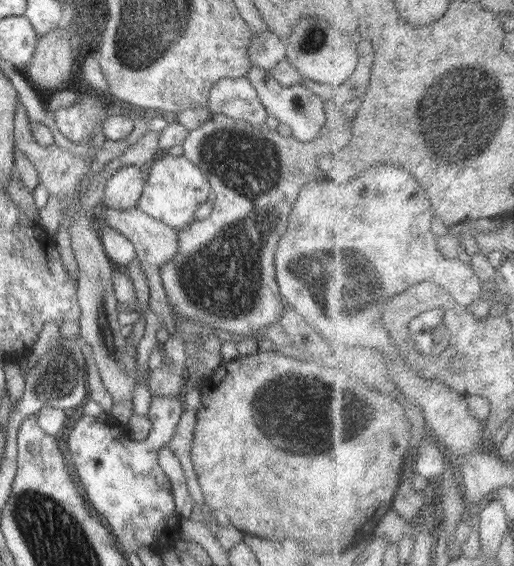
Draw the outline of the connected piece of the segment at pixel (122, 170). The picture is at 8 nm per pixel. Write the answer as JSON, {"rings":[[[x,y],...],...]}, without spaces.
{"rings":[[[137,166],[120,167],[109,179],[103,193],[102,202],[111,209],[131,209],[137,207],[144,191],[145,177]]]}

